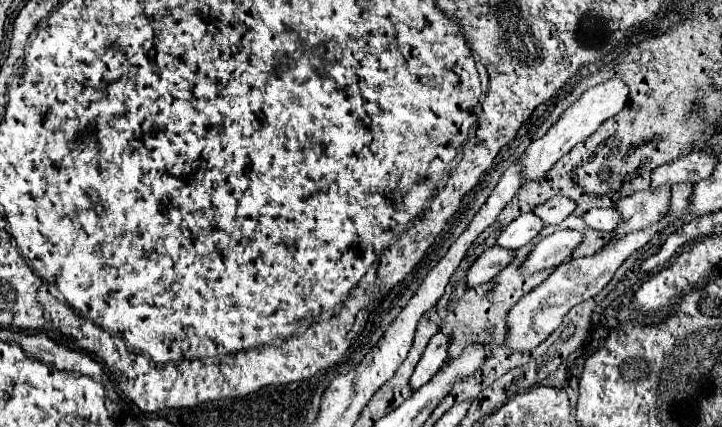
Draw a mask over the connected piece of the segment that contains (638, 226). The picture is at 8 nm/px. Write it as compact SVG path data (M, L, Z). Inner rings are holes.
M649 188L645 192L637 192L633 196L621 198L617 202L619 210L619 226L613 230L611 238L621 238L625 234L645 230L657 224L669 212L669 192L671 188Z

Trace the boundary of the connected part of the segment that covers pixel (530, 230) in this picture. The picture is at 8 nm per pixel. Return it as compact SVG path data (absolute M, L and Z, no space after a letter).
M533 212L521 214L499 234L497 246L507 248L507 250L517 250L525 246L533 236L537 236L541 228L543 228L543 222Z

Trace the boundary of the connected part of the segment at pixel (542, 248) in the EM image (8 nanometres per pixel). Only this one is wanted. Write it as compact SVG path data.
M557 230L557 232L553 232L551 236L539 240L533 246L529 256L521 264L521 272L533 274L533 272L539 272L543 268L557 268L559 264L563 264L571 256L571 252L577 248L581 238L583 236L577 230Z

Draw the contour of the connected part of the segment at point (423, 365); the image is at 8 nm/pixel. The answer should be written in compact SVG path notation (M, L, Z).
M437 332L429 340L429 344L427 344L427 348L425 348L425 352L423 352L423 356L421 356L413 376L411 376L411 380L409 380L411 390L421 388L423 384L427 384L439 372L439 368L447 360L447 350L449 350L449 336Z

